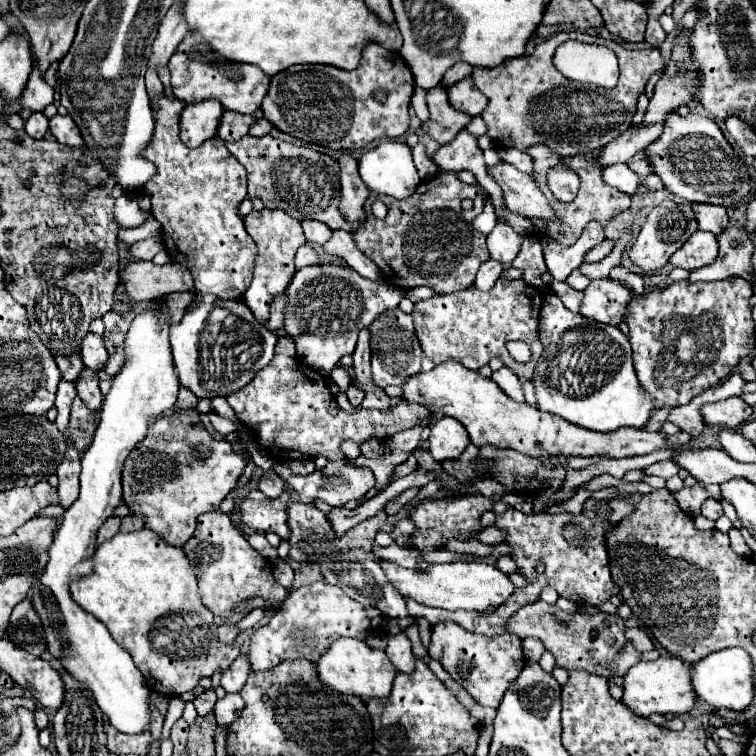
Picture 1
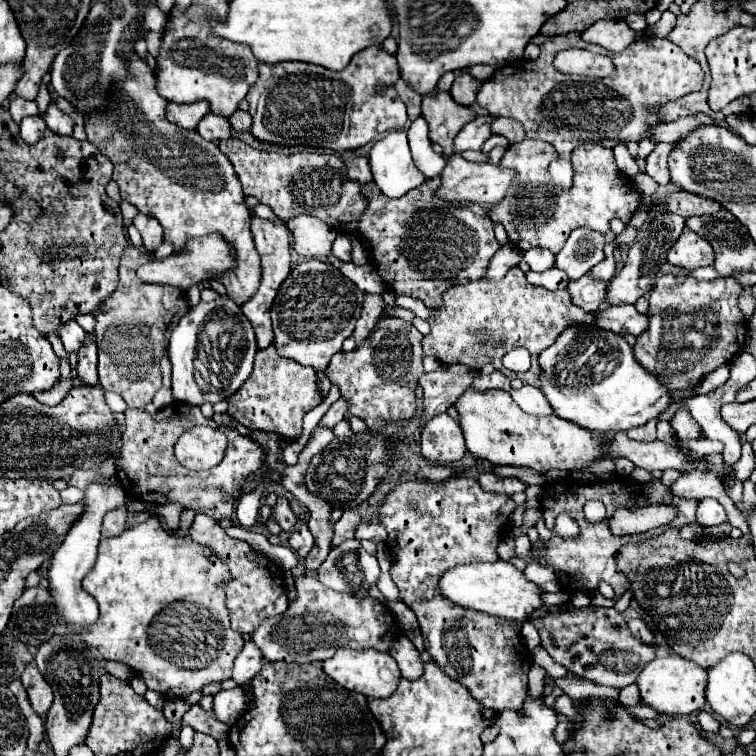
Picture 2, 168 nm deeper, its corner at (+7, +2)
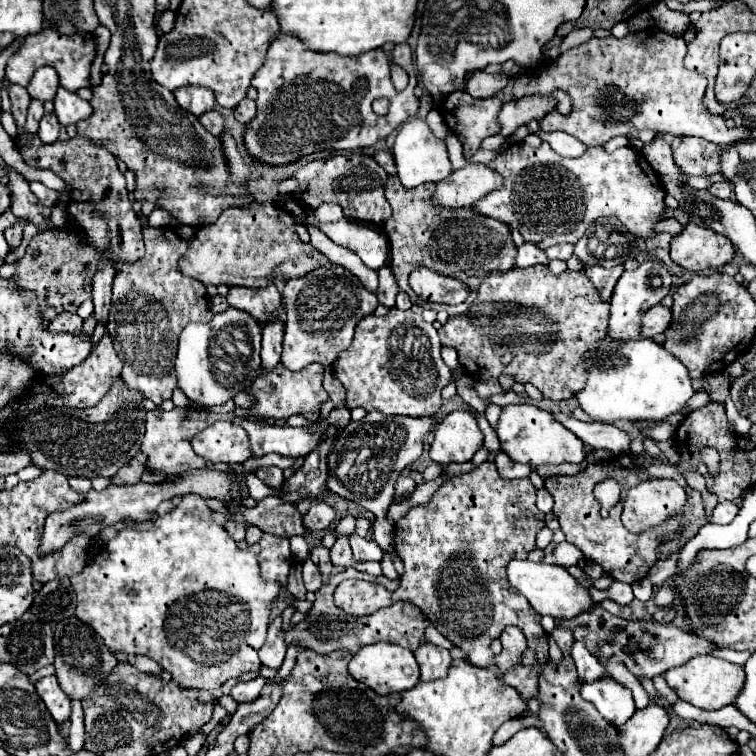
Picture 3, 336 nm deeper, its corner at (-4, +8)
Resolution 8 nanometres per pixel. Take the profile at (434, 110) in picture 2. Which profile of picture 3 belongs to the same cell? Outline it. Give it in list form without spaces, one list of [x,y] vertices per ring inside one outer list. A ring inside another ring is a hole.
[[[465,90],[451,92],[439,112],[447,124],[447,128],[463,138],[463,156],[469,160],[477,148],[481,146],[483,138],[497,134],[497,114],[501,108],[499,98],[473,98]]]

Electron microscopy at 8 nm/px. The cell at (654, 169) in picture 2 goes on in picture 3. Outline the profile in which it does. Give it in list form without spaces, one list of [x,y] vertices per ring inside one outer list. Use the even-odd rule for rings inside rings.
[[[681,138],[681,144],[673,150],[673,160],[689,176],[711,176],[719,172],[717,152],[719,146],[707,140]]]

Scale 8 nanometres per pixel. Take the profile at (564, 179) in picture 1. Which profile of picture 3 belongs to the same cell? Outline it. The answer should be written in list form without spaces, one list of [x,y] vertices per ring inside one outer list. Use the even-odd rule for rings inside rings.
[[[647,28],[641,32],[633,32],[627,38],[591,38],[585,44],[579,44],[567,52],[563,52],[555,62],[537,68],[537,74],[521,74],[513,82],[513,100],[525,98],[525,96],[551,96],[555,90],[563,90],[571,96],[573,108],[569,116],[561,116],[557,110],[551,110],[539,120],[539,128],[543,132],[561,130],[577,140],[581,140],[587,146],[595,146],[597,140],[611,140],[613,136],[629,136],[633,132],[641,130],[653,130],[659,134],[673,134],[673,136],[697,136],[715,144],[733,144],[735,140],[743,140],[747,136],[749,128],[735,126],[727,128],[723,116],[711,114],[703,108],[701,100],[707,88],[707,78],[703,74],[691,72],[683,68],[683,58],[687,54],[685,40],[681,36],[667,34],[659,28]]]

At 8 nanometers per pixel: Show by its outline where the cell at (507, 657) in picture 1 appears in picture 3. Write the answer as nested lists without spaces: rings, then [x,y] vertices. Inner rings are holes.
[[[485,462],[471,472],[451,478],[443,482],[443,486],[433,494],[433,500],[425,506],[411,508],[397,524],[395,524],[395,550],[405,564],[405,572],[399,580],[399,588],[395,592],[385,590],[379,584],[369,584],[361,580],[343,580],[335,590],[335,604],[353,616],[367,616],[395,600],[407,600],[421,608],[421,612],[435,624],[435,628],[453,642],[453,646],[461,648],[467,660],[473,666],[493,670],[497,678],[515,688],[521,700],[529,702],[539,692],[539,676],[541,668],[547,660],[547,634],[543,632],[537,612],[531,612],[531,606],[519,592],[511,592],[507,588],[507,580],[503,576],[507,560],[527,558],[527,554],[535,548],[535,534],[545,526],[545,516],[535,506],[535,488],[529,480],[503,480],[497,474],[493,462]],[[507,626],[517,626],[523,630],[527,638],[527,648],[535,650],[535,662],[531,666],[517,664],[507,672],[501,672],[495,664],[495,656],[491,652],[491,642],[501,636]]]

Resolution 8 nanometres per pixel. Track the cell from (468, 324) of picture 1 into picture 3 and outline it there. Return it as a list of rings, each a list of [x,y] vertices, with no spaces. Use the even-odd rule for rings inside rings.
[[[531,266],[531,268],[511,268],[507,272],[485,276],[477,286],[475,306],[485,308],[481,314],[463,314],[449,318],[439,328],[439,338],[443,346],[451,346],[459,354],[461,366],[475,378],[497,378],[499,374],[509,374],[517,382],[531,382],[543,396],[559,402],[573,396],[577,388],[583,388],[583,354],[595,344],[599,338],[607,336],[609,324],[609,304],[599,300],[595,286],[581,272],[565,270],[561,274],[551,274],[547,266]],[[511,352],[515,358],[509,366],[501,364],[501,356]]]

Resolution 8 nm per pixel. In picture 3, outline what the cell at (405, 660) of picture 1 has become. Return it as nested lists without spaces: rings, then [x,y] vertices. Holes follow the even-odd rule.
[[[421,644],[415,652],[415,660],[421,668],[421,680],[437,680],[447,676],[447,668],[451,664],[449,650],[439,648],[435,644]]]

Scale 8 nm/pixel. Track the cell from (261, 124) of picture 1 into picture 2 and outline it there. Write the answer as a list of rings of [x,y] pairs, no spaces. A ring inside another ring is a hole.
[[[236,110],[230,118],[230,126],[236,130],[236,132],[248,132],[250,130],[250,124],[252,124],[252,118],[248,112],[242,112],[242,110]]]

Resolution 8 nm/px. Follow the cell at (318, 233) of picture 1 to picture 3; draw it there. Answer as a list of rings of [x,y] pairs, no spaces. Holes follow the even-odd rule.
[[[321,204],[313,214],[319,222],[337,222],[343,218],[343,210],[339,208],[339,204]]]

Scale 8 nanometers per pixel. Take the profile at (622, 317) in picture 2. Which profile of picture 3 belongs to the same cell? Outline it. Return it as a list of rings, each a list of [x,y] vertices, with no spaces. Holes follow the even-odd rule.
[[[657,304],[655,308],[649,308],[641,318],[641,338],[653,338],[655,334],[663,334],[665,328],[669,328],[671,322],[671,310]]]

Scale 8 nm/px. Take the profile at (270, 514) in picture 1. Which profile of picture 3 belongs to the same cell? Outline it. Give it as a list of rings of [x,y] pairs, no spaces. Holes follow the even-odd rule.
[[[311,502],[307,514],[303,514],[303,524],[307,530],[325,530],[335,520],[335,510],[323,502]]]

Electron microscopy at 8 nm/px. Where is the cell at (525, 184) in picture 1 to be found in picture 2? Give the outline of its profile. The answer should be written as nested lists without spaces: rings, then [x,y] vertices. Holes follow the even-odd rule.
[[[454,154],[454,156],[448,158],[448,164],[440,174],[442,184],[436,190],[436,194],[446,202],[464,202],[464,200],[468,200],[468,202],[476,202],[476,204],[484,204],[484,202],[498,204],[504,198],[504,192],[512,184],[514,176],[516,174],[512,170],[504,170],[498,164],[488,164],[488,162],[474,164],[474,162],[466,162],[460,154]]]

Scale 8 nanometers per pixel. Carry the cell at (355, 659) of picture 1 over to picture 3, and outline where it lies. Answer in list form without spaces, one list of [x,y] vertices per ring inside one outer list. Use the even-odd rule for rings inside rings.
[[[387,642],[363,646],[357,654],[353,654],[353,658],[349,660],[349,674],[383,696],[391,692],[411,690],[419,682],[419,666],[413,658],[413,652],[395,644],[387,644]]]

